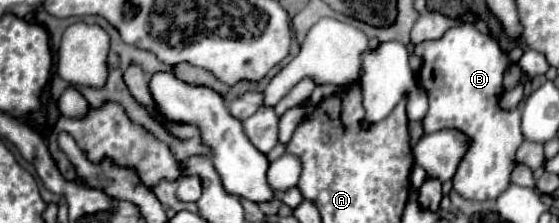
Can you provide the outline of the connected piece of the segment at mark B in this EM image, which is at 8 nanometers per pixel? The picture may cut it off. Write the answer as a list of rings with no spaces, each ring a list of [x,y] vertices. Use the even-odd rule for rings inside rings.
[[[474,19],[452,27],[442,39],[422,41],[414,45],[414,55],[420,57],[420,85],[428,93],[430,109],[422,119],[424,135],[440,129],[456,129],[470,141],[466,155],[462,157],[454,173],[454,191],[470,201],[498,199],[508,187],[516,167],[516,151],[524,137],[520,131],[520,109],[502,109],[500,97],[504,93],[504,73],[509,58],[500,51],[498,43],[474,27]]]

